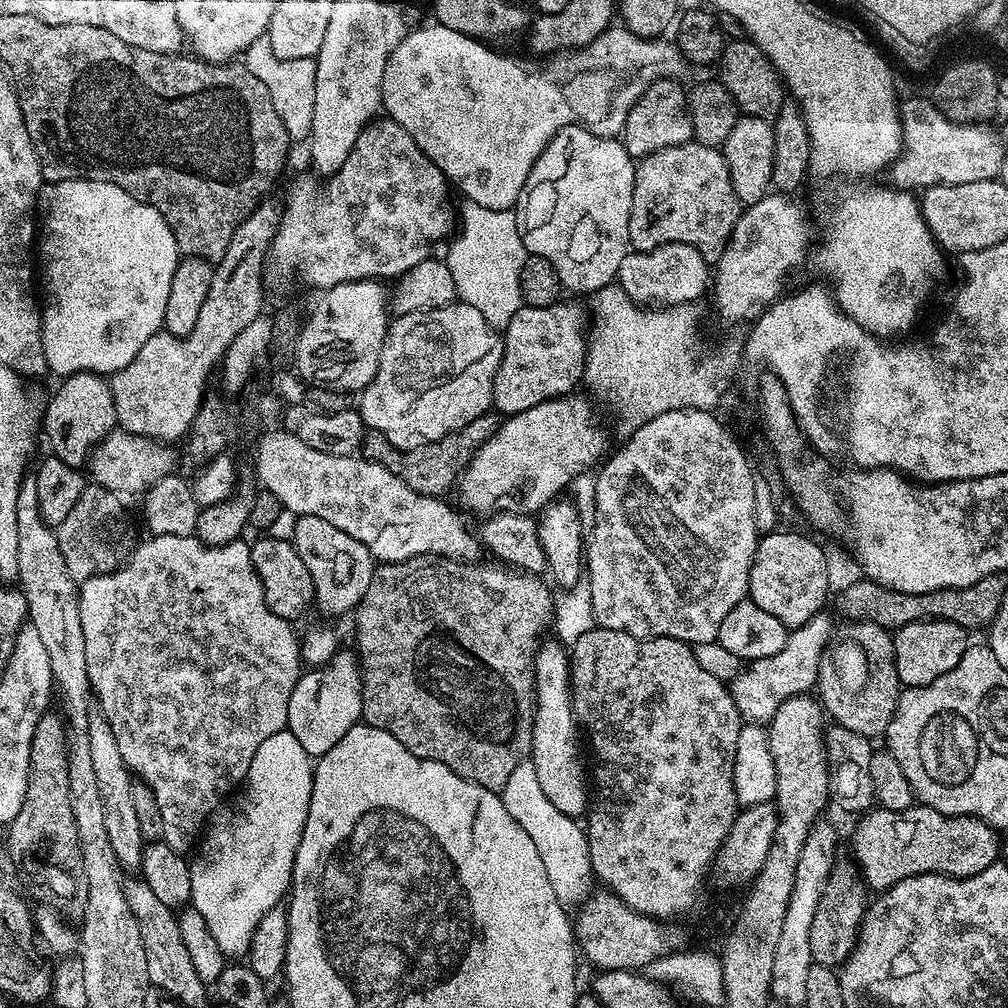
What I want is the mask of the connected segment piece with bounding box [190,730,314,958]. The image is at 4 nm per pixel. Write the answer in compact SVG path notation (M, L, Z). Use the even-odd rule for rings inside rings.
M285 730L270 734L270 738L266 738L266 742L262 742L254 753L248 779L227 803L212 813L206 825L206 831L190 860L190 904L194 911L202 914L210 938L225 957L240 958L247 953L250 938L258 922L262 922L262 914L277 907L291 889L294 858L310 810L313 771L313 757L302 750L292 732Z

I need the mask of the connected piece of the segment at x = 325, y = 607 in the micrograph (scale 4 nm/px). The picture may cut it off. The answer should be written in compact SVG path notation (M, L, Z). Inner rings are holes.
M296 516L294 522L290 539L298 550L298 558L306 562L306 570L312 575L315 611L324 616L344 616L347 612L349 615L360 605L362 594L370 590L370 578L374 578L378 561L358 538L350 538L350 534L326 522L326 518Z

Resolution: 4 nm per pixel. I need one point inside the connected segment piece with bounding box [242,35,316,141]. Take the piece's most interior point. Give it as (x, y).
(291, 83)

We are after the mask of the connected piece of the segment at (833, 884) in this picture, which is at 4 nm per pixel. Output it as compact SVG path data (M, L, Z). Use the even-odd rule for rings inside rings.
M837 859L832 866L832 872L828 876L828 881L824 883L824 893L818 902L818 910L814 910L814 922L810 926L810 950L812 959L817 964L835 969L843 965L852 949L856 947L856 937L860 935L860 923L864 920L866 911L866 899L864 900L865 887L862 885L858 869L851 859Z

